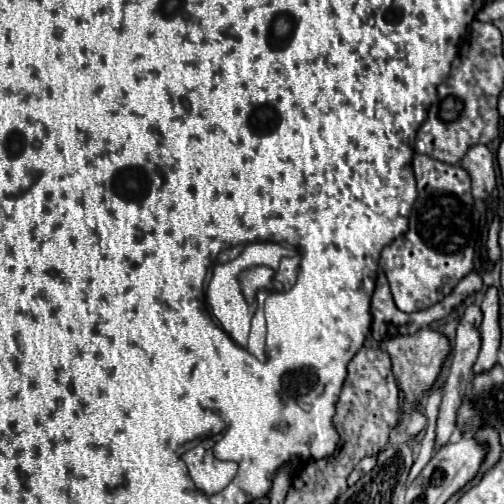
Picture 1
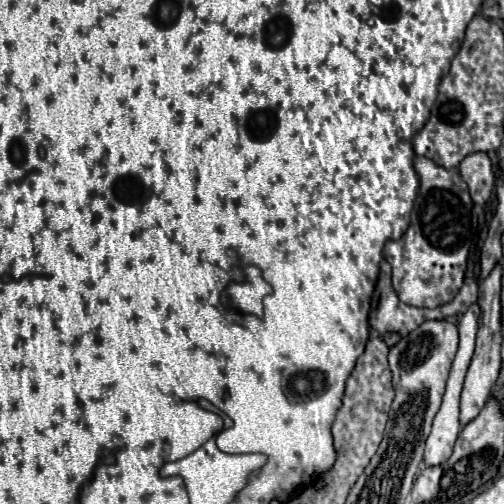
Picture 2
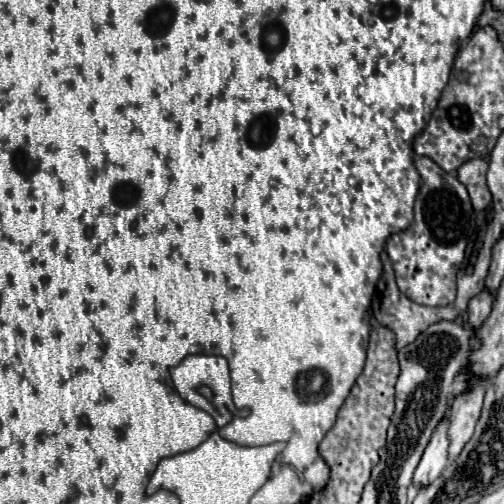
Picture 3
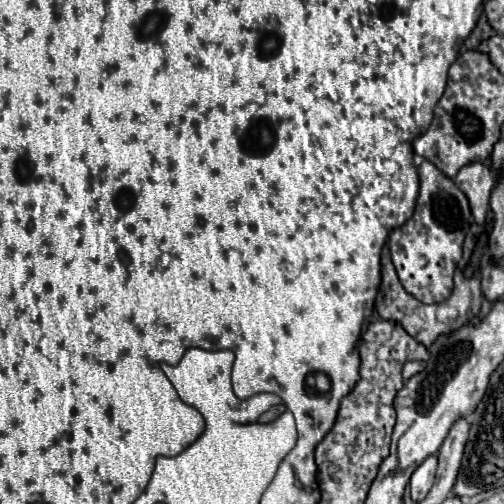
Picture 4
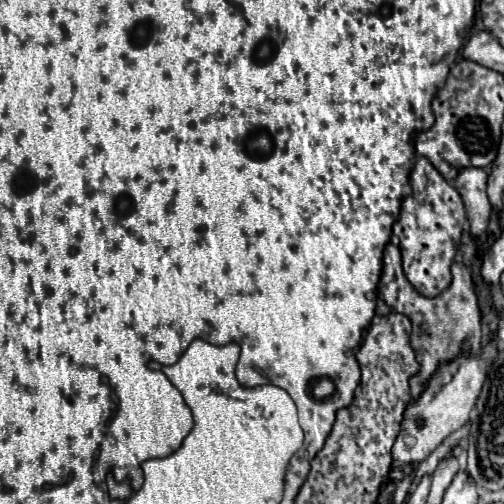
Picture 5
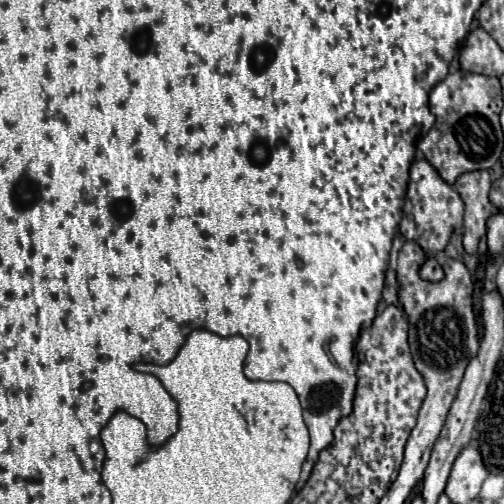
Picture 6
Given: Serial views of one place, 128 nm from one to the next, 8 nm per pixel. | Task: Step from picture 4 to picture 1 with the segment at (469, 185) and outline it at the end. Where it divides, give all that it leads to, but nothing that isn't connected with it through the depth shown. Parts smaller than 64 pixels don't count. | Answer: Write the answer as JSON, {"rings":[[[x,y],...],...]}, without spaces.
{"rings":[[[482,144],[476,148],[470,148],[460,162],[460,166],[470,174],[472,178],[472,196],[478,200],[488,198],[488,194],[496,186],[496,174],[494,174],[494,158],[490,150]]]}

